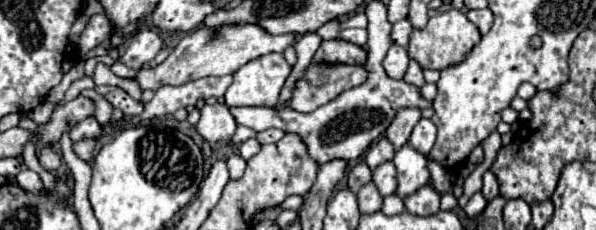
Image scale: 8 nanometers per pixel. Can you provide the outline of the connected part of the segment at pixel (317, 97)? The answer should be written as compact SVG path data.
M326 65L326 73L304 75L296 83L290 107L300 113L310 113L338 97L342 91L362 85L366 77L368 71L364 65Z

